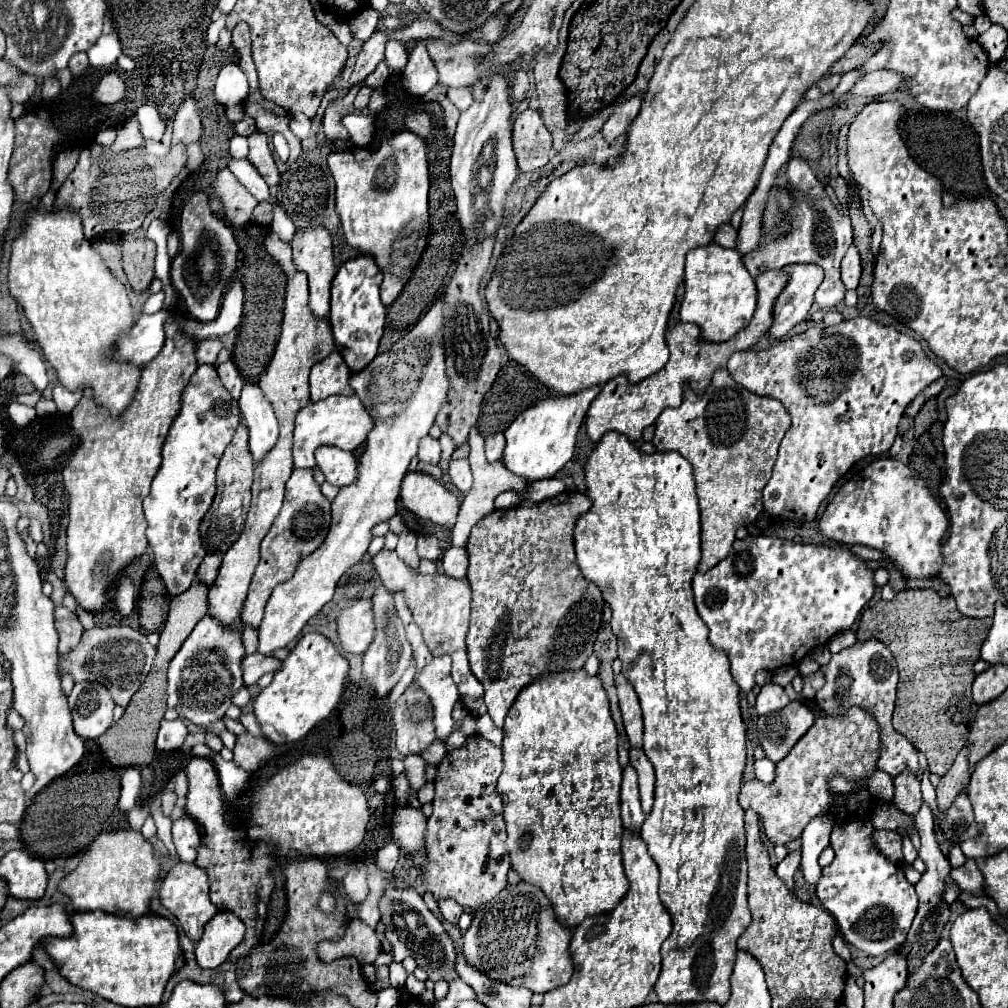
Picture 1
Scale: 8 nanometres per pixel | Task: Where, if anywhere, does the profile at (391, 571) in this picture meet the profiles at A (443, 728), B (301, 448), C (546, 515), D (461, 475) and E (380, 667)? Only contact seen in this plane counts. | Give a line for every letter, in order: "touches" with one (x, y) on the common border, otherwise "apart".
A: touches (451, 672)
B: apart
C: touches (466, 648)
D: apart
E: touches (388, 588)

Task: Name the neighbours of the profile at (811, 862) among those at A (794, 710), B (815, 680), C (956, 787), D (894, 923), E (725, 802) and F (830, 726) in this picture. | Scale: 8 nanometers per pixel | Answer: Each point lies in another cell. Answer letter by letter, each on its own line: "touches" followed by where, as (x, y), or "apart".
A: apart
B: apart
C: apart
D: touches (830, 834)
E: apart
F: touches (811, 820)

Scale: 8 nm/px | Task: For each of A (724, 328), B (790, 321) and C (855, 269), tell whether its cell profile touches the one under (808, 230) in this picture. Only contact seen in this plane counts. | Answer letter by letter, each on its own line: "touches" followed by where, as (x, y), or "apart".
A: touches (746, 268)
B: touches (810, 263)
C: touches (840, 268)

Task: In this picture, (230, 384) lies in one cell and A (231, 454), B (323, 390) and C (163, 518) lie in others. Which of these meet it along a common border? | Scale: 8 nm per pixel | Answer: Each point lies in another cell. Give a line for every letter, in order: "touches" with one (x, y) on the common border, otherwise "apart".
A: apart
B: apart
C: touches (223, 384)

